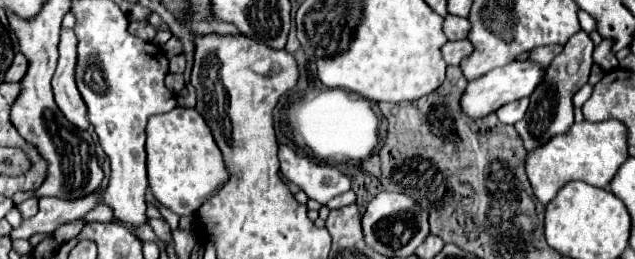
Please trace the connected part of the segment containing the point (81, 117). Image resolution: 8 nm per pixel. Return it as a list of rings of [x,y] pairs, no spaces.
[[[61,30],[59,42],[59,62],[53,76],[53,94],[63,116],[81,130],[89,128],[87,106],[75,86],[75,58],[77,58],[77,38],[73,30]]]

